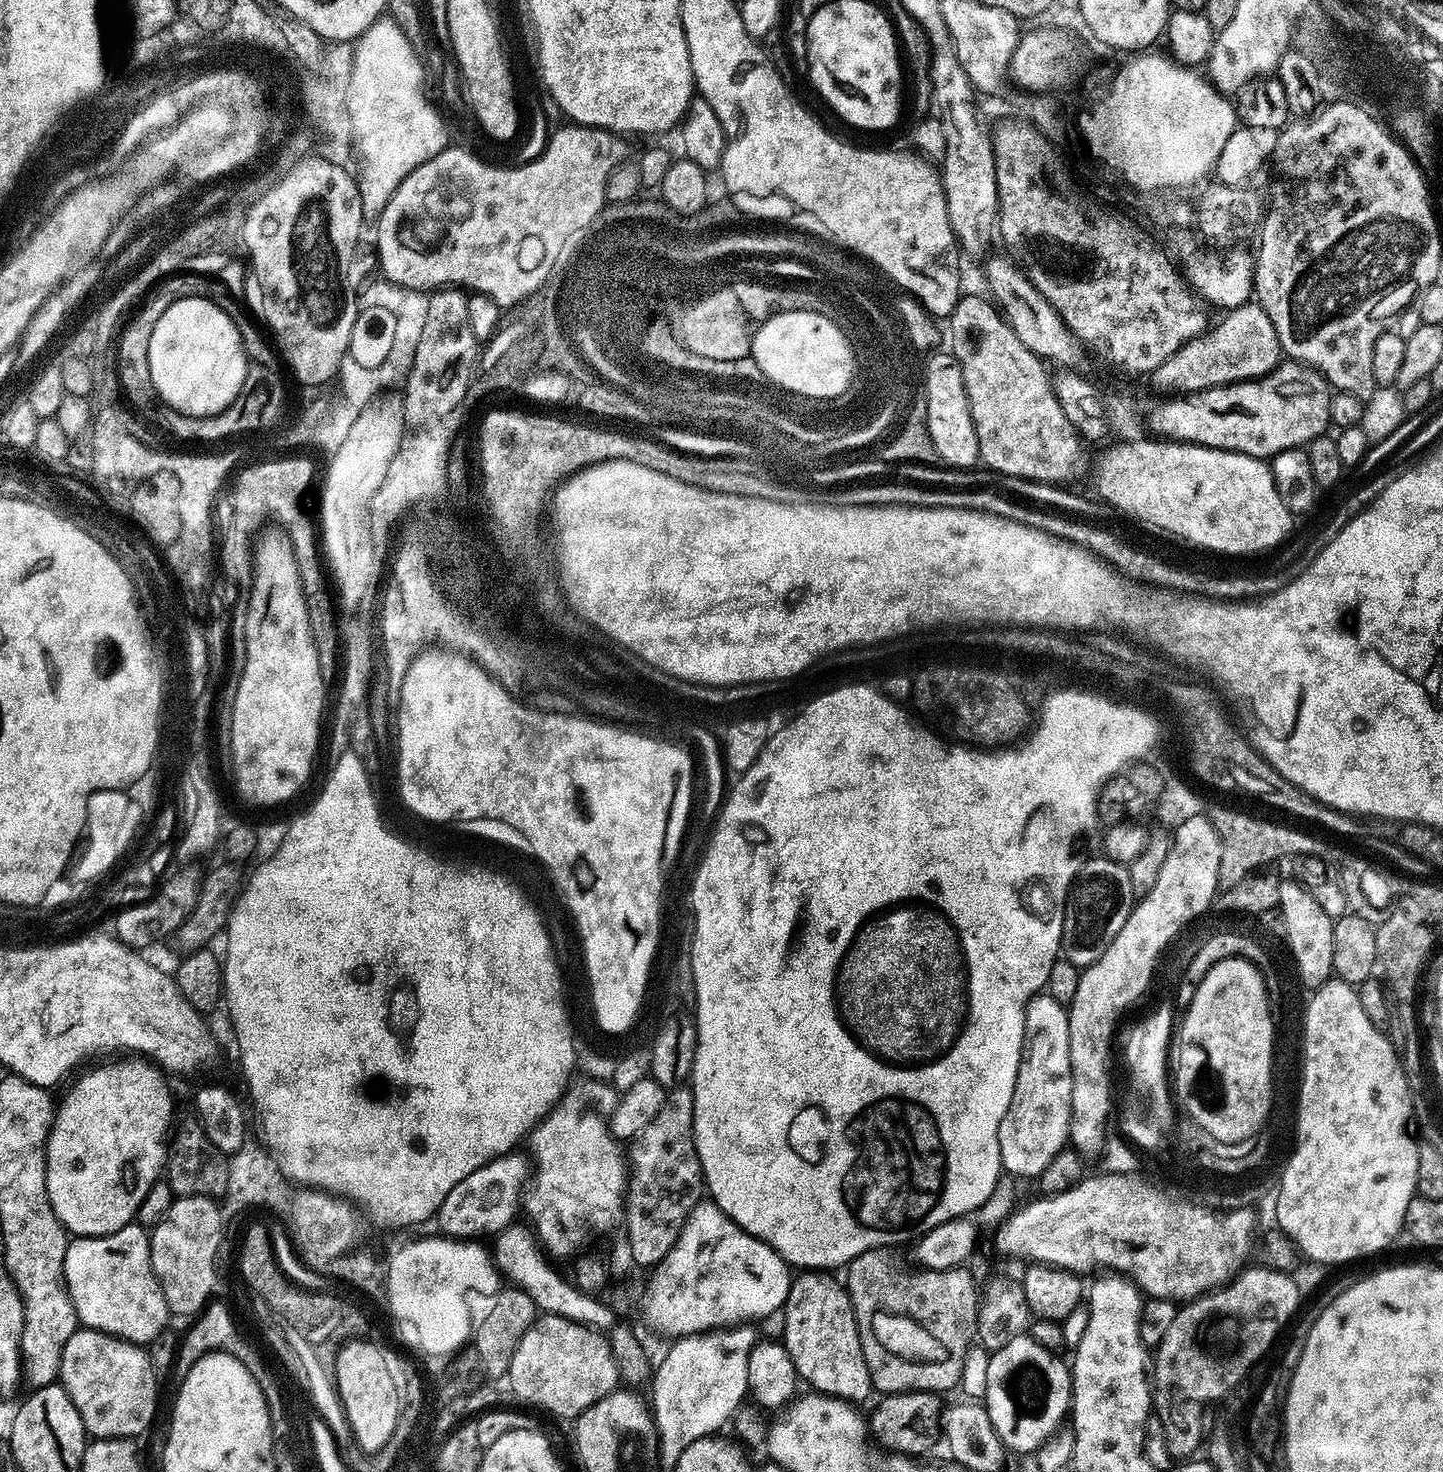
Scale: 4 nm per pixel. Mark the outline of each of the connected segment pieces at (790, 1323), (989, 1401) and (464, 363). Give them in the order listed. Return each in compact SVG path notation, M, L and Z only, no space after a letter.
M804 1270L793 1279L782 1309L782 1343L794 1362L797 1377L812 1387L809 1389L857 1402L866 1399L868 1392L873 1391L872 1379L862 1354L856 1315L847 1287L832 1276L835 1275L824 1270Z
M1021 1334L1001 1349L989 1355L989 1368L986 1370L986 1394L982 1397L982 1405L988 1411L989 1422L1001 1443L1009 1453L1035 1454L1063 1424L1072 1406L1072 1373L1069 1365L1060 1361L1057 1353L1046 1350L1031 1335Z
M443 288L429 297L425 325L403 387L402 418L412 428L448 415L465 398L468 388L470 392L479 361L480 342L469 324L468 296L458 288Z

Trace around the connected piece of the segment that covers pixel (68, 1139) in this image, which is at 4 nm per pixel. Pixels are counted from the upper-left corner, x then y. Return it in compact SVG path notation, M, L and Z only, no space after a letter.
M132 1058L136 1060L120 1060L117 1064L104 1064L101 1068L96 1068L93 1072L88 1072L68 1093L64 1096L64 1101L59 1101L58 1107L55 1109L54 1115L52 1117L52 1129L48 1132L48 1143L44 1149L44 1161L46 1162L46 1190L48 1191L48 1197L50 1202L54 1206L54 1214L58 1214L58 1218L63 1222L64 1227L68 1229L69 1233L73 1237L79 1238L81 1236L105 1236L106 1234L114 1234L118 1230L122 1230L126 1225L133 1223L136 1219L136 1211L138 1206L142 1206L142 1198L146 1198L146 1194L150 1191L150 1186L154 1186L154 1182L161 1179L162 1173L165 1171L168 1154L170 1151L170 1133L174 1128L174 1120L172 1124L172 1088L168 1085L169 1077L165 1075L163 1071L151 1059L148 1058Z

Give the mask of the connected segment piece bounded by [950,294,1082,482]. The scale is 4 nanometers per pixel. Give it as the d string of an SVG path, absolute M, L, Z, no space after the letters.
M961 295L959 302L954 306L950 317L952 323L952 345L950 351L956 360L962 366L962 376L964 385L968 391L968 401L970 402L970 414L974 418L974 430L978 434L978 450L980 451L980 464L985 469L991 470L1000 476L1017 476L1023 480L1038 480L1041 482L1064 482L1060 480L1068 480L1072 476L1072 471L1076 468L1076 463L1080 460L1080 444L1082 445L1082 437L1076 428L1067 421L1066 415L1059 406L1059 400L1055 396L1052 389L1052 380L1050 372L1047 372L1045 361L1036 356L1030 350L1026 350L1026 346L1022 346L1022 342L1018 342L1018 334L1014 334L1014 330L1008 325L1004 319L999 307L991 299L983 300L980 296Z

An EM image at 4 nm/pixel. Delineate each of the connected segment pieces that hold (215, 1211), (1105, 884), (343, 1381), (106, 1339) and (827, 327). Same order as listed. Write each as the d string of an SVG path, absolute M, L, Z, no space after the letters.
M181 1196L173 1199L164 1221L151 1229L150 1262L162 1286L166 1306L173 1317L192 1318L203 1312L210 1300L208 1295L216 1288L216 1262L219 1257L219 1243L223 1240L225 1230L220 1207L221 1205L211 1196Z
M1107 858L1099 859L1085 859L1068 890L1068 897L1064 899L1060 950L1063 959L1081 970L1089 968L1106 954L1106 946L1110 946L1110 942L1118 938L1118 930L1126 926L1126 918L1130 918L1132 905L1137 899L1127 867Z
M357 1338L340 1347L336 1355L336 1391L344 1403L344 1412L348 1416L348 1425L352 1428L357 1448L370 1454L386 1446L398 1422L398 1395L391 1363L381 1357L376 1342Z
M77 1327L76 1332L70 1334L64 1344L58 1380L64 1385L66 1394L70 1394L70 1402L74 1402L89 1437L102 1440L137 1438L151 1426L152 1419L156 1416L158 1373L152 1369L152 1360L141 1345L132 1344L118 1336L107 1336L92 1328Z
M791 310L771 315L753 331L750 355L766 377L780 380L787 392L805 392L810 398L834 398L834 390L844 388L849 373L849 347L848 336L830 318L807 310Z

